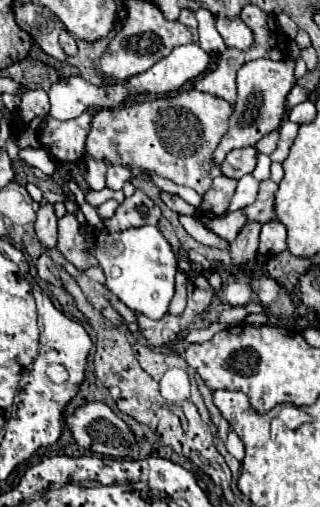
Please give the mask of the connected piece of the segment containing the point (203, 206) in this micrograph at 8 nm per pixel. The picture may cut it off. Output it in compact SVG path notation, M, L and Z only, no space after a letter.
M225 176L213 178L211 188L203 194L203 202L199 204L199 214L195 216L197 224L201 224L201 226L209 224L211 218L205 216L205 212L211 212L213 216L227 214L227 206L229 206L231 196L235 194L235 186L237 186L237 180L231 180Z

